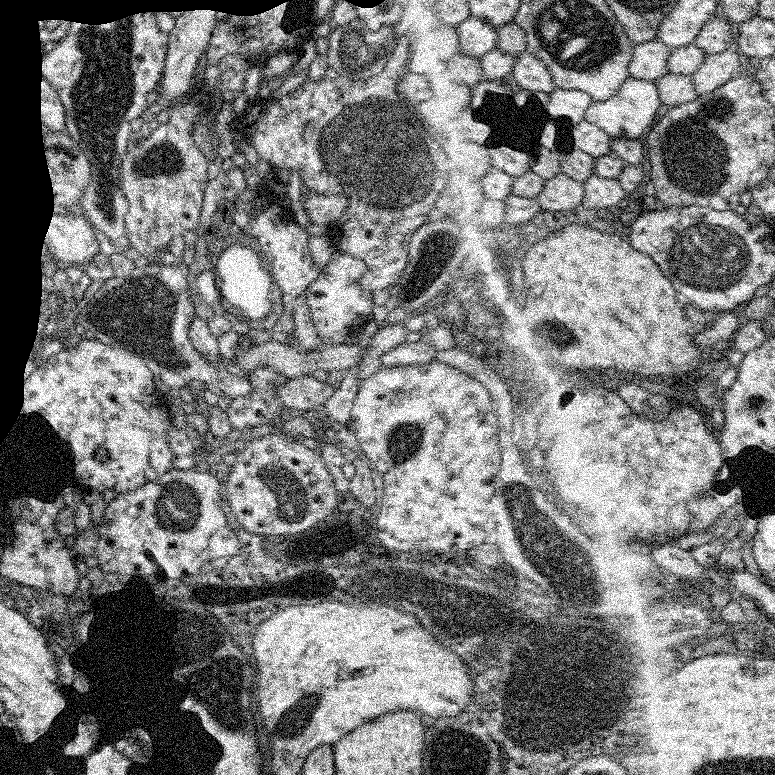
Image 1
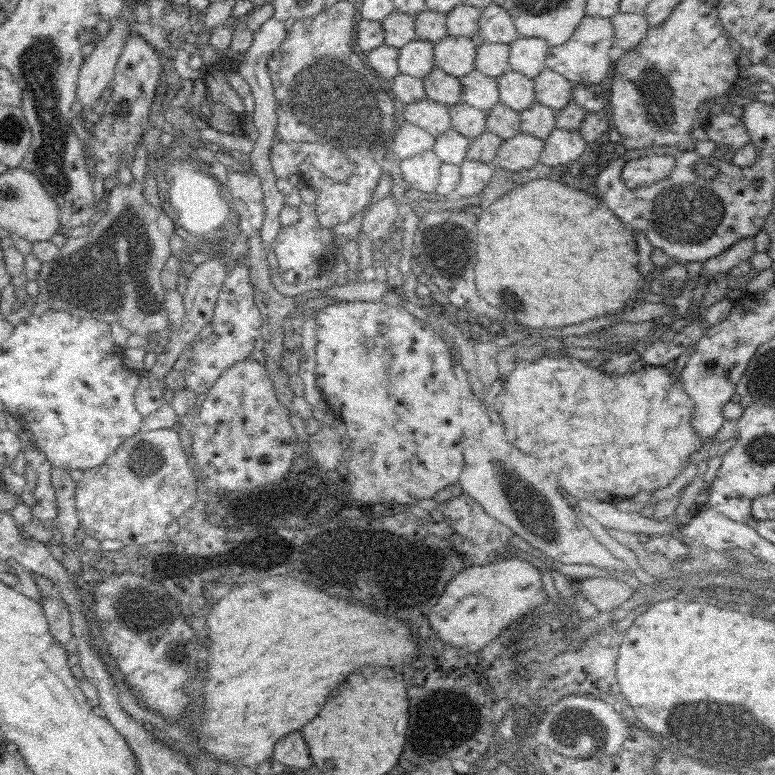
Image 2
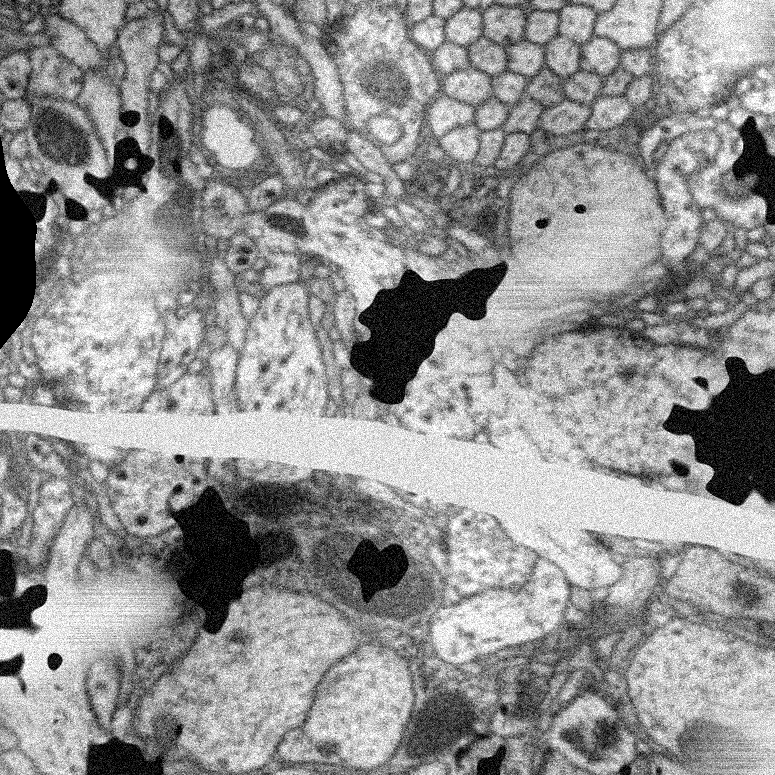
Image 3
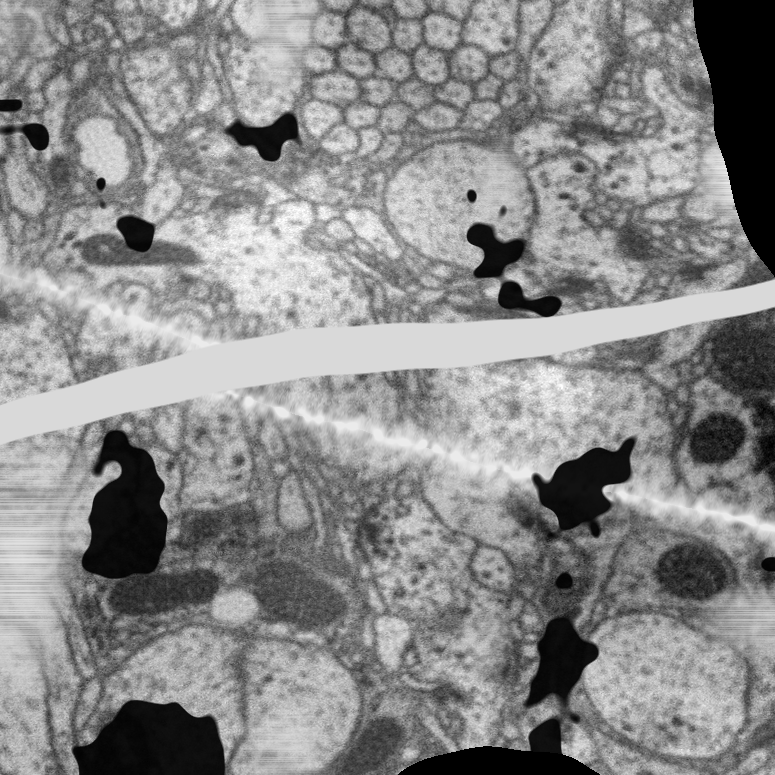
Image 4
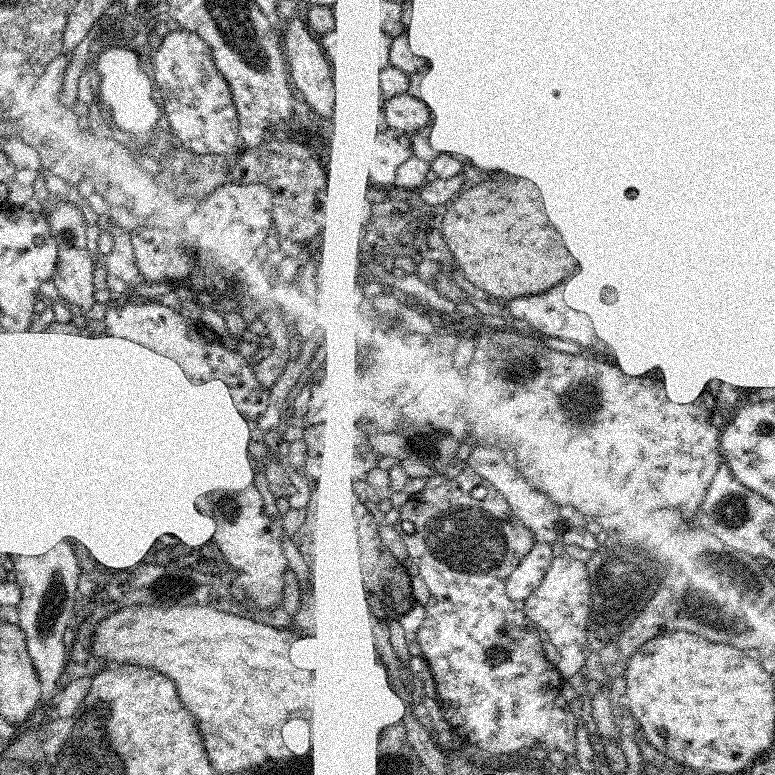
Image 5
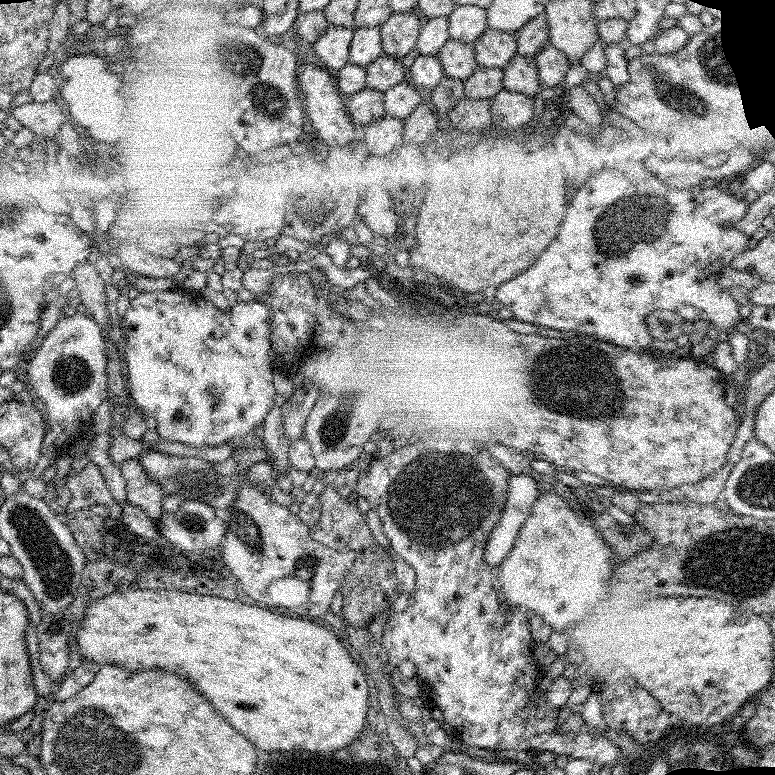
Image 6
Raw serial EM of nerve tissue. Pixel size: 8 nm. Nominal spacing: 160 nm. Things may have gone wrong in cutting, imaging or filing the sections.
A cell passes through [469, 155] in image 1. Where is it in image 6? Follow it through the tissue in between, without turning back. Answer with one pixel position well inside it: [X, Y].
[367, 106]

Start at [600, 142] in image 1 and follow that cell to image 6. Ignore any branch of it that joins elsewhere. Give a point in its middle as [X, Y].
[494, 49]

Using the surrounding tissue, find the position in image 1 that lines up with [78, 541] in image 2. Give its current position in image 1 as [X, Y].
[108, 576]

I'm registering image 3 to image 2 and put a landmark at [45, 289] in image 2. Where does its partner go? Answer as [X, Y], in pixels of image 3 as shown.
[82, 248]

